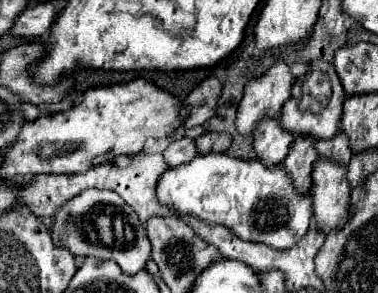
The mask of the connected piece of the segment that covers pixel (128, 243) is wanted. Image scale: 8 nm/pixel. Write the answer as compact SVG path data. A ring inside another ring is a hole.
M86 189L86 191L82 191L82 193L78 193L76 197L72 197L72 199L68 199L64 205L60 205L58 207L58 213L56 213L56 217L60 215L60 213L66 213L66 221L60 225L60 223L56 223L56 219L52 219L54 223L52 223L52 227L50 227L50 235L52 235L52 241L54 241L54 245L56 247L66 247L76 259L82 259L82 257L96 257L96 259L102 259L102 261L114 261L114 263L118 263L120 265L120 269L126 273L126 275L132 275L132 273L138 273L138 271L142 271L144 269L144 265L146 265L146 261L150 259L150 241L148 241L148 237L146 237L146 229L144 229L144 225L138 221L138 215L122 201L122 197L118 195L118 193L114 193L114 191L104 191L104 189Z

